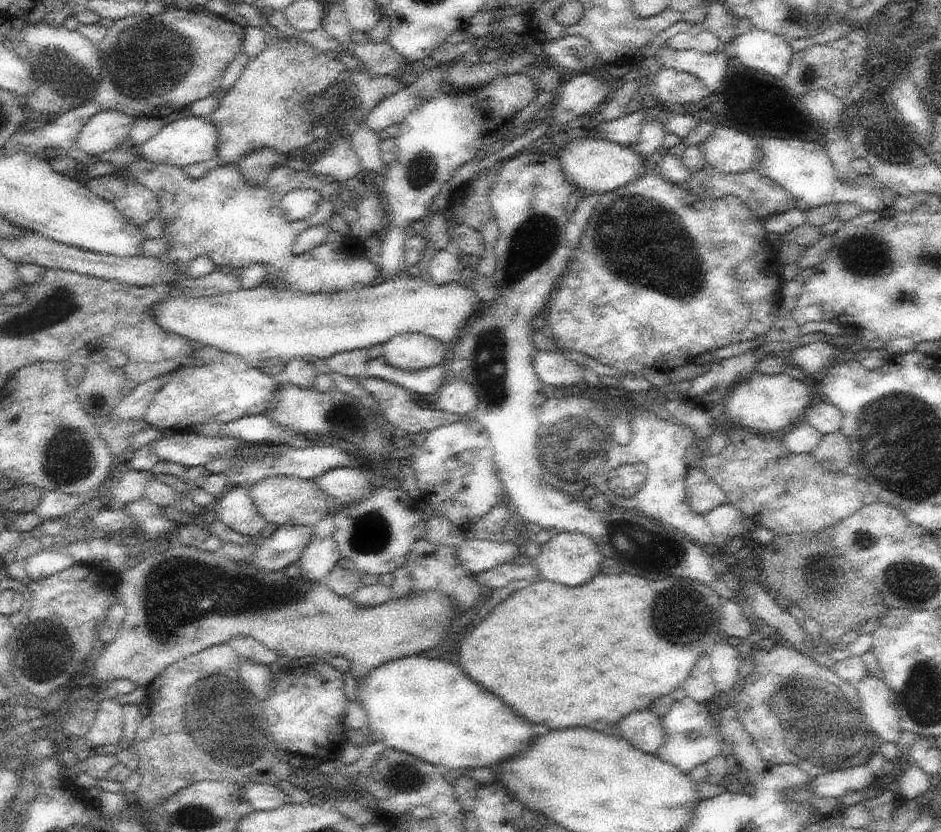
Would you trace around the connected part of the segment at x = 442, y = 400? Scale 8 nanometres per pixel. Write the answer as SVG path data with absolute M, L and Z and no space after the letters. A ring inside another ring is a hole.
M450 377L440 393L436 408L449 413L464 417L479 407L477 390L466 379Z

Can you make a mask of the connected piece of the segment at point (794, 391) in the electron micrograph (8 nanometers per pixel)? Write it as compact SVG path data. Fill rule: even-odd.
M754 369L752 376L735 386L724 402L726 413L734 422L732 427L771 435L800 421L812 403L808 396L808 388L791 375L784 372L778 375L766 375Z

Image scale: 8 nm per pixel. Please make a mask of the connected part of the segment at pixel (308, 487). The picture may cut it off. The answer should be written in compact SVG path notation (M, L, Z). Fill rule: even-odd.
M290 475L266 477L248 487L248 491L258 512L274 524L282 525L312 525L318 524L327 517L327 492L314 480L293 477Z

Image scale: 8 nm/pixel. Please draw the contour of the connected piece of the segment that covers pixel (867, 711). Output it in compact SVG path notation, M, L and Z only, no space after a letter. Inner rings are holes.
M871 675L854 685L861 700L866 722L878 737L878 741L900 744L904 731L892 688L881 678Z

